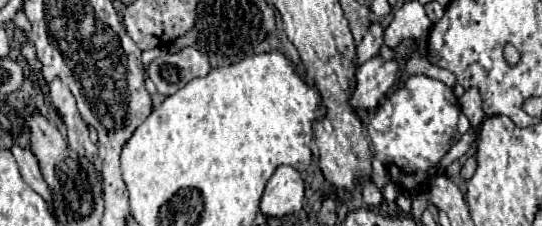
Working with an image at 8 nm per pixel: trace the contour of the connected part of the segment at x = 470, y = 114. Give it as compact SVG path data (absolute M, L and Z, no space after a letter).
M469 88L465 90L465 94L459 98L459 106L463 110L463 114L469 118L471 126L479 126L481 120L485 118L483 114L483 108L481 108L481 94L477 88Z

